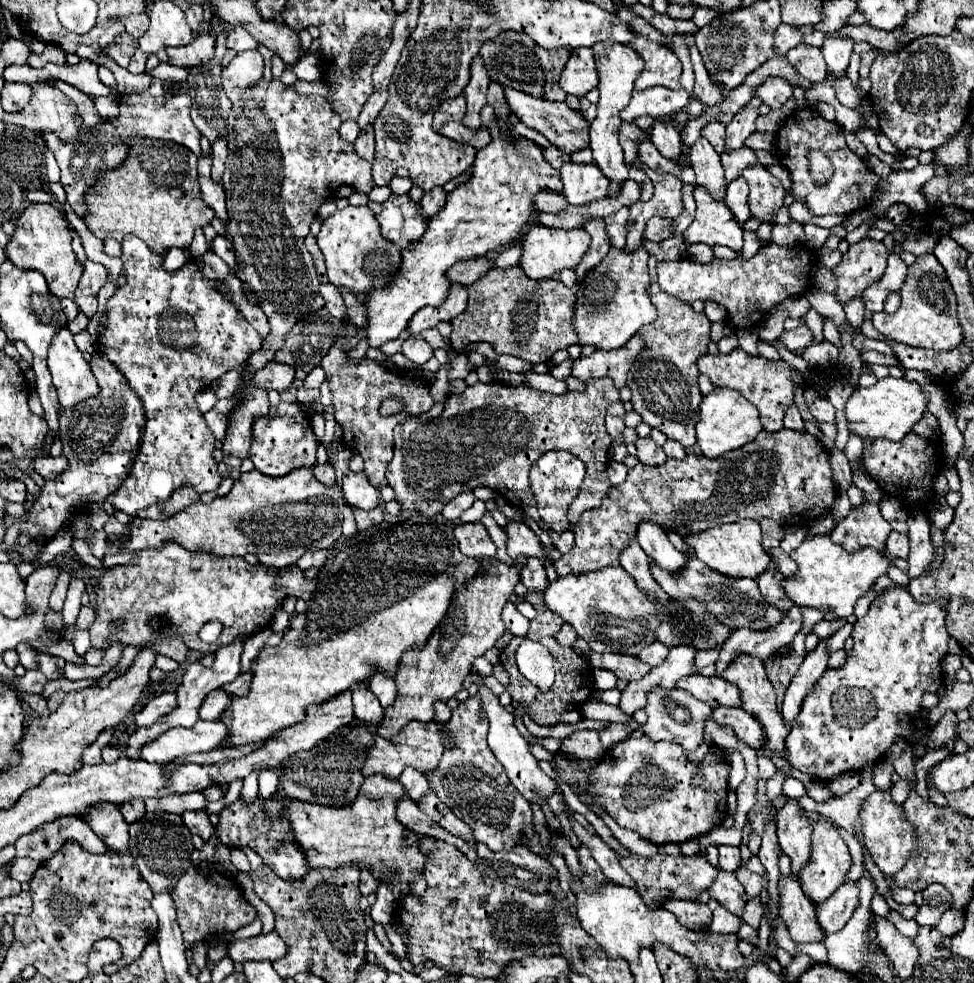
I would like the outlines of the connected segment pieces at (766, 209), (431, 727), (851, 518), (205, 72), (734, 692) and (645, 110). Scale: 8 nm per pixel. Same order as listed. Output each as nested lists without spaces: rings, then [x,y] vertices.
[[[751,164],[741,174],[749,184],[749,208],[753,218],[773,224],[773,214],[783,206],[785,190],[781,182],[761,164]]]
[[[411,722],[397,736],[391,736],[391,738],[375,736],[373,746],[367,750],[367,760],[361,768],[361,772],[363,772],[365,778],[371,776],[371,774],[381,774],[385,778],[399,778],[399,774],[403,772],[405,766],[413,766],[417,770],[435,770],[443,750],[447,748],[447,742],[449,742],[449,738],[441,730],[441,724]]]
[[[861,504],[849,512],[849,516],[835,526],[831,540],[843,546],[847,552],[857,552],[859,548],[871,546],[877,552],[883,550],[891,526],[883,520],[877,504]]]
[[[213,18],[213,32],[217,34],[217,46],[215,46],[215,58],[207,64],[201,64],[201,66],[195,66],[189,70],[189,78],[187,78],[187,84],[189,84],[189,96],[193,100],[193,106],[191,106],[191,120],[195,124],[195,128],[207,138],[207,140],[215,140],[215,136],[225,136],[227,132],[227,116],[231,112],[231,100],[225,96],[223,88],[221,88],[221,58],[225,54],[225,42],[227,42],[227,36],[223,34],[223,28],[221,28],[221,20]]]
[[[691,674],[683,680],[679,680],[679,684],[675,684],[675,688],[683,688],[683,690],[691,692],[695,698],[707,702],[711,708],[741,706],[739,690],[733,684],[729,684],[717,676],[705,678],[701,674]]]
[[[647,88],[647,90],[633,90],[631,102],[621,112],[621,120],[633,122],[639,116],[651,118],[665,118],[681,112],[691,102],[691,96],[681,90],[667,90],[667,88]]]

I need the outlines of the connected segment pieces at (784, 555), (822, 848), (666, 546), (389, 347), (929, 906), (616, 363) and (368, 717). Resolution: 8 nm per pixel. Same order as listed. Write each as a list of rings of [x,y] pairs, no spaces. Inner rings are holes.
[[[783,546],[779,548],[779,556],[777,556],[777,570],[783,574],[783,576],[791,576],[795,570],[797,570],[797,564],[789,558],[789,552],[783,550]]]
[[[821,816],[819,820],[813,822],[813,832],[811,832],[811,862],[803,868],[799,874],[799,884],[803,892],[815,900],[817,904],[825,902],[843,882],[847,870],[851,868],[851,854],[845,844],[845,840],[839,836],[837,824],[833,824],[829,818]]]
[[[643,520],[639,522],[637,528],[637,542],[641,544],[641,548],[645,550],[645,554],[655,560],[661,568],[665,568],[667,572],[677,572],[679,568],[683,568],[683,564],[687,562],[687,556],[683,552],[679,552],[669,540],[665,530],[651,522],[651,520]]]
[[[404,330],[400,337],[397,340],[393,340],[391,342],[385,343],[381,346],[380,350],[388,357],[401,353],[402,352],[402,345],[406,338],[410,335],[408,330]]]
[[[931,884],[923,892],[923,904],[915,914],[919,926],[937,926],[941,914],[951,908],[951,894],[941,884]]]
[[[633,336],[623,348],[617,348],[615,352],[593,352],[591,356],[577,358],[571,366],[571,376],[579,380],[589,378],[611,378],[615,388],[623,388],[627,380],[629,366],[633,364],[635,356],[643,350],[643,340],[639,336]]]
[[[363,684],[353,686],[353,706],[355,706],[355,718],[363,722],[381,722],[383,720],[383,706],[373,696],[369,688],[363,688]]]

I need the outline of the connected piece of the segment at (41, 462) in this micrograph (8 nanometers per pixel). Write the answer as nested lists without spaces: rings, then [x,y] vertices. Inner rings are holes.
[[[59,456],[59,458],[35,458],[31,460],[31,468],[43,476],[45,480],[53,480],[55,476],[59,476],[65,468],[67,468],[67,458],[65,456]]]

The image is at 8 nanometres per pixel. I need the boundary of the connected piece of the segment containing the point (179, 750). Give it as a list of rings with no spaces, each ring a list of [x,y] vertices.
[[[199,720],[191,728],[171,728],[159,738],[147,742],[141,748],[141,760],[165,764],[175,758],[185,758],[195,752],[209,752],[223,744],[227,738],[227,726],[219,720],[205,722]]]

